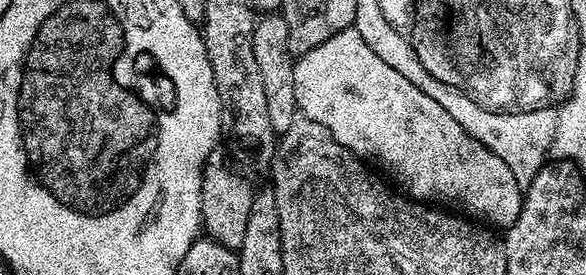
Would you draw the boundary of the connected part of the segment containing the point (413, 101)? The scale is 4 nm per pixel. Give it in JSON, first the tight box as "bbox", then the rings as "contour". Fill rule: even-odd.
{"bbox":[293,28,523,228],"contour":[[[350,28],[343,32],[335,32],[335,36],[331,36],[331,40],[327,40],[323,44],[319,44],[319,48],[311,48],[311,52],[300,55],[294,61],[293,71],[295,72],[295,100],[298,111],[304,117],[315,120],[315,124],[323,124],[323,128],[327,128],[331,132],[331,136],[335,136],[335,140],[339,140],[339,144],[343,144],[354,156],[372,164],[382,175],[392,179],[408,197],[414,200],[450,198],[455,205],[461,206],[460,213],[462,215],[468,216],[478,223],[488,224],[493,228],[498,228],[497,226],[508,228],[511,224],[515,224],[521,211],[523,188],[515,180],[511,168],[507,168],[507,164],[503,164],[503,160],[499,160],[499,156],[495,156],[495,152],[491,152],[479,140],[472,138],[459,124],[459,120],[454,120],[436,100],[431,100],[431,96],[427,96],[427,92],[419,92],[419,88],[415,88],[415,84],[411,84],[411,80],[407,80],[401,73],[395,72],[395,68],[388,66],[384,60],[379,60],[379,56],[375,56],[375,52],[371,52],[367,40],[363,40],[363,36],[359,36],[357,30]]]}

